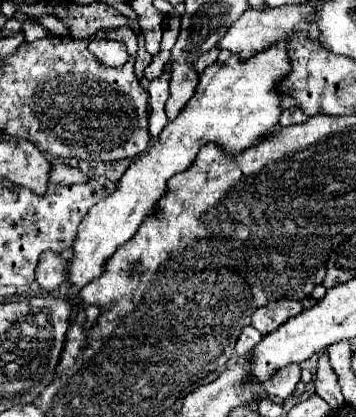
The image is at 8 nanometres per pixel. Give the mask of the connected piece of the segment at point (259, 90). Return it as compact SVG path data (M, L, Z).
M311 23L307 25L307 29L293 31L287 39L277 41L273 47L257 51L257 55L253 55L251 59L241 61L237 59L237 55L231 55L225 63L211 63L199 75L197 91L183 107L179 117L167 123L153 147L143 157L137 157L137 161L133 159L129 169L117 183L115 193L101 199L81 221L73 245L75 255L69 261L73 303L77 303L79 289L101 275L103 265L113 255L113 251L119 245L127 243L137 233L143 219L155 211L155 203L167 189L167 179L185 171L205 143L213 141L223 145L225 151L239 153L277 127L281 117L281 101L285 97L285 93L279 91L279 83L291 71L289 43L295 37L307 37L313 43L321 41L317 23Z

